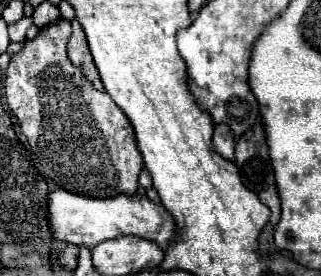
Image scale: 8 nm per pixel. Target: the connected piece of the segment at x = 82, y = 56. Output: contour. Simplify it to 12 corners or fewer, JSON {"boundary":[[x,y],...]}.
{"boundary":[[71,20],[73,34],[67,44],[69,60],[85,78],[103,90],[103,82],[89,52],[83,28]]}

